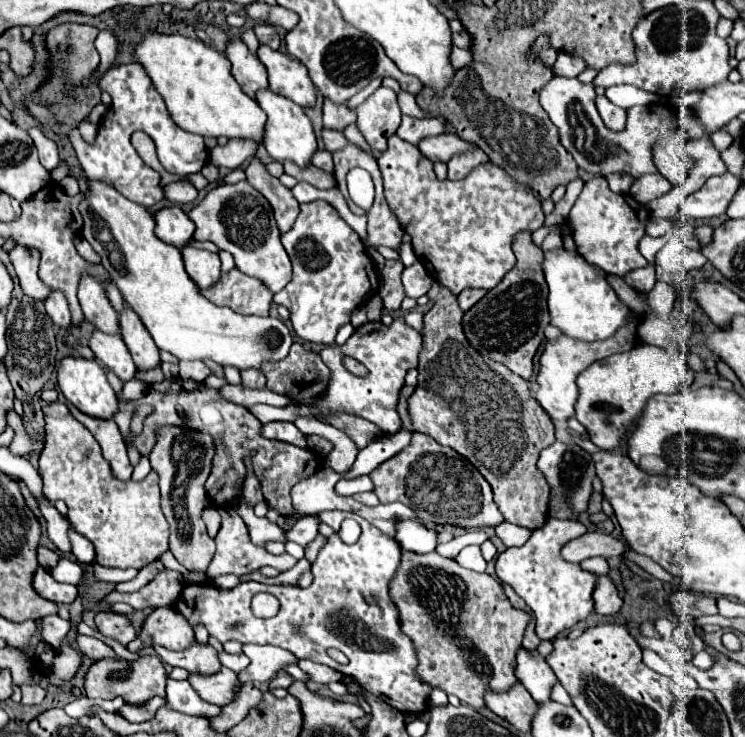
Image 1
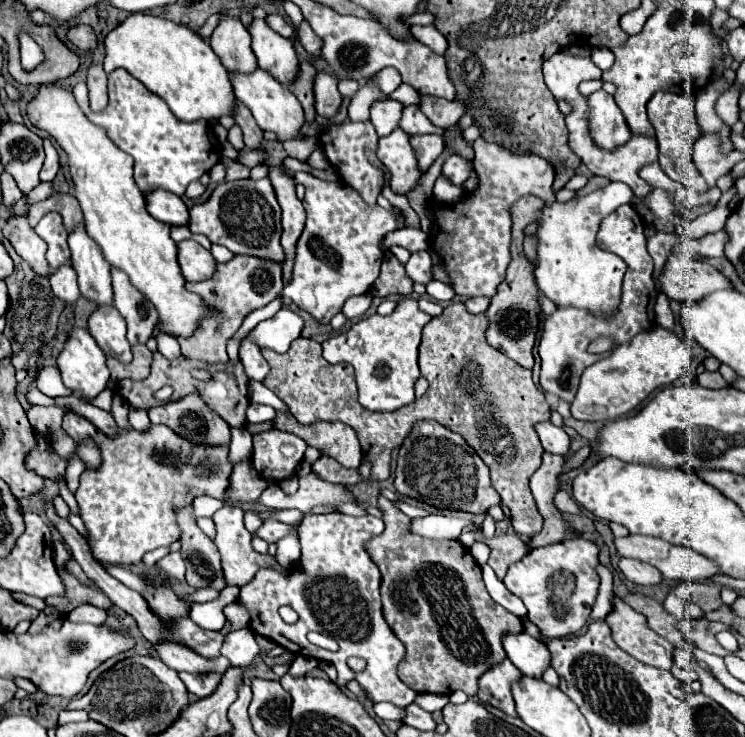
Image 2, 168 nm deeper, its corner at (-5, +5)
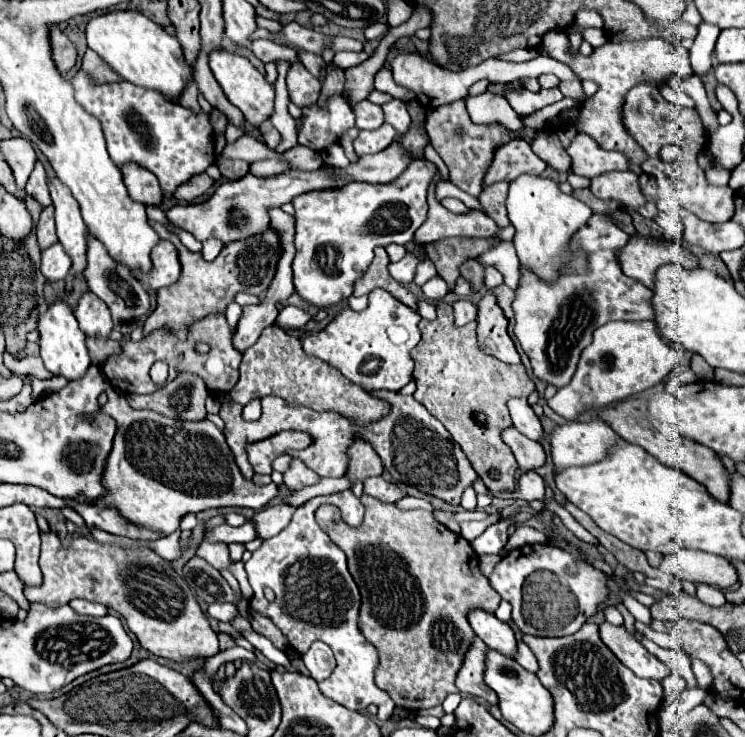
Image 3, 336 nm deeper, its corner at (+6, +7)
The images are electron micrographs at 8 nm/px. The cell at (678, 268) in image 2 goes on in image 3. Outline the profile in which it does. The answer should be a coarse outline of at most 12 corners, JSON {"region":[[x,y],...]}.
{"region":[[632,236],[618,260],[626,276],[652,288],[664,264],[698,268],[684,246]]}

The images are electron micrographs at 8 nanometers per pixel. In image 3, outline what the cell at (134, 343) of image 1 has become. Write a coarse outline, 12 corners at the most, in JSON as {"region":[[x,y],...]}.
{"region":[[88,238],[88,288],[114,324],[140,320],[150,298],[128,266]]}

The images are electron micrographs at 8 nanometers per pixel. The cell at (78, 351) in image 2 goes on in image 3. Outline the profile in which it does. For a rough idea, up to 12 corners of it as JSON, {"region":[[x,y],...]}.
{"region":[[68,304],[40,316],[40,356],[46,370],[80,380],[90,366]]}

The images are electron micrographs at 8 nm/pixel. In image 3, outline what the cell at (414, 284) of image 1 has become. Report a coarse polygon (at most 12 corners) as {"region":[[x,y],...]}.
{"region":[[428,189],[427,219],[414,240],[430,243],[450,237],[514,238],[514,226],[496,228],[480,210],[454,214]]}

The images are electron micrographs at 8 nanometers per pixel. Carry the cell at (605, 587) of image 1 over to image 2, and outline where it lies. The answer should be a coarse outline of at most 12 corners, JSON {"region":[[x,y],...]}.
{"region":[[613,600],[605,618],[621,650],[671,670],[673,644],[643,614]]}

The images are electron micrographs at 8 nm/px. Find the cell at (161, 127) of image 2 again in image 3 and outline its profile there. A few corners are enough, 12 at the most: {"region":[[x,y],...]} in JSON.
{"region":[[84,72],[74,96],[112,162],[172,194],[216,160],[208,114]]}

